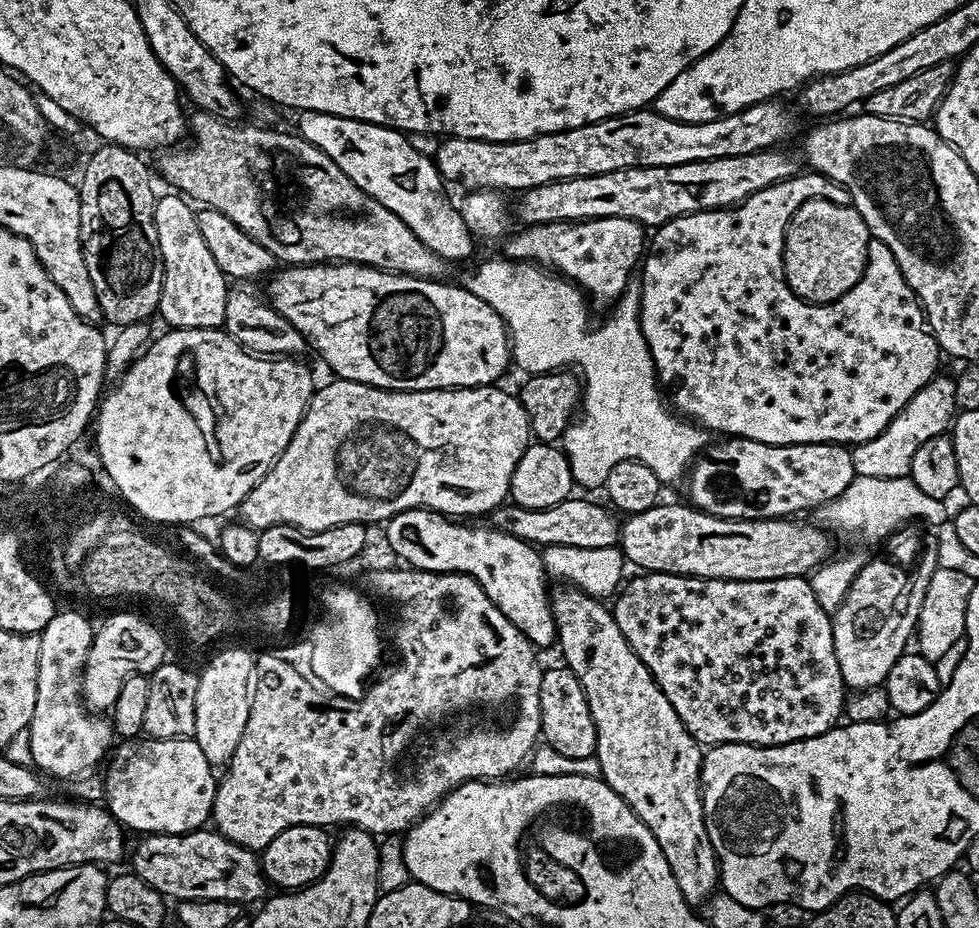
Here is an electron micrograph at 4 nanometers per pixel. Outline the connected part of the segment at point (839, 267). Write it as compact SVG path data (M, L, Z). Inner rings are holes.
M808 199L787 224L783 242L783 274L797 297L828 304L848 293L861 280L868 260L871 232L851 204Z

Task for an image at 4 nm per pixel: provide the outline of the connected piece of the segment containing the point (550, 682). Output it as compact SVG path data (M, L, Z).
M566 666L552 668L540 677L540 731L545 745L552 747L566 758L586 758L596 751L596 731L594 718L590 718L590 706L578 678Z

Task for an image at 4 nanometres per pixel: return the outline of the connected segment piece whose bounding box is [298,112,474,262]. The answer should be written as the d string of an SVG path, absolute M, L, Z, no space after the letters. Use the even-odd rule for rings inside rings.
M300 112L298 118L300 118L299 135L303 136L306 142L318 146L318 150L322 150L322 154L326 154L326 158L330 158L330 162L334 162L334 166L338 166L338 170L342 170L342 174L346 174L346 178L354 182L354 186L370 194L370 198L382 202L386 210L398 214L398 218L402 218L402 222L406 222L406 226L410 226L410 230L414 230L414 234L418 234L418 238L427 248L434 250L434 254L441 256L445 262L464 260L471 254L474 243L472 231L466 226L459 207L448 201L448 196L444 193L445 181L437 170L433 157L423 156L408 141L411 139L405 133L388 128L384 124L371 124L365 120L342 118L321 112Z

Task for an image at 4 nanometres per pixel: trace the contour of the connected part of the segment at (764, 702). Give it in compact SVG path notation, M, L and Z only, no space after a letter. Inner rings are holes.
M644 572L633 580L625 579L611 601L612 617L622 630L622 638L630 642L634 654L650 670L656 684L666 694L670 706L684 723L684 729L701 746L714 744L759 744L769 748L775 744L789 744L806 738L820 736L837 727L846 708L846 685L842 670L838 670L838 658L834 654L832 617L820 605L811 583L805 577L774 578L773 580L704 580L700 576L678 576L675 572Z

